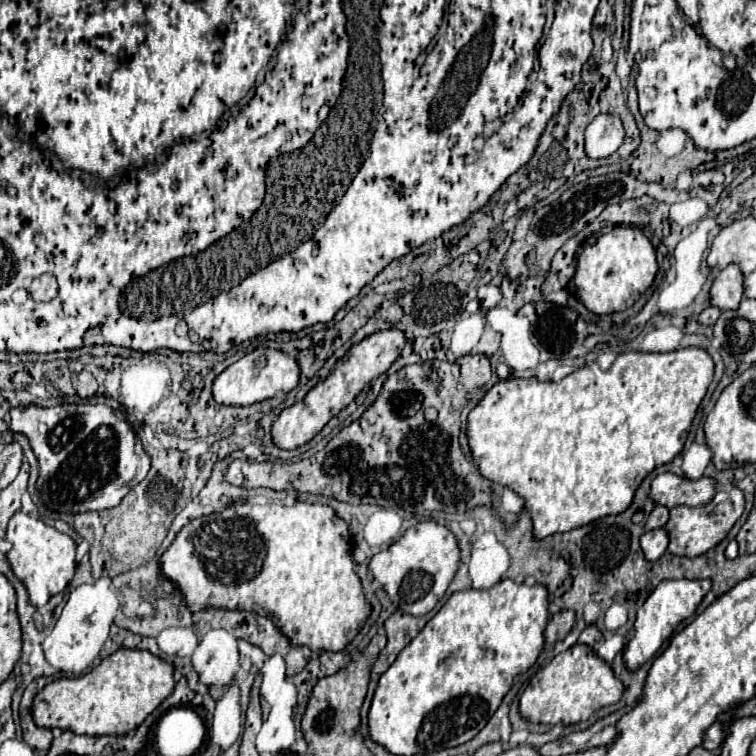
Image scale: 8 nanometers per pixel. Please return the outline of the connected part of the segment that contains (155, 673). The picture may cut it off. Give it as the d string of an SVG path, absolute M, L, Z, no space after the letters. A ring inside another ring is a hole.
M117 649L111 653L107 659L103 659L95 669L81 677L61 677L45 685L33 699L31 715L35 725L39 727L59 727L59 729L69 729L77 735L91 735L91 737L101 737L101 735L125 735L131 729L137 729L145 717L161 705L173 691L175 679L173 679L173 665L163 661L161 657L151 655L149 651L143 649Z

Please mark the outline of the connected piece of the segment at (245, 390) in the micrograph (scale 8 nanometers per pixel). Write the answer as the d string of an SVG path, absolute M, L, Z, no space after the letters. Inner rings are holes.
M257 347L255 351L247 353L237 363L221 371L213 381L211 393L219 405L253 405L275 397L275 393L279 391L289 393L293 387L297 387L297 383L299 383L299 365L295 365L295 359L277 349Z

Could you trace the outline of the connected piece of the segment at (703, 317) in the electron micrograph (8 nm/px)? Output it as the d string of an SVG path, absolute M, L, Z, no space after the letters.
M707 307L707 309L699 315L699 323L701 323L701 325L709 325L709 327L713 327L719 315L721 315L719 309L715 309L715 307Z

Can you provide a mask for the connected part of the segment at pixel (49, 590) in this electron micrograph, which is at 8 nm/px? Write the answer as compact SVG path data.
M17 511L7 525L5 539L11 543L11 549L7 551L7 561L13 573L19 577L19 581L25 585L31 605L43 607L53 595L61 593L73 579L77 561L75 543L69 535L63 535L55 527L49 527L39 519L33 519L23 511Z

